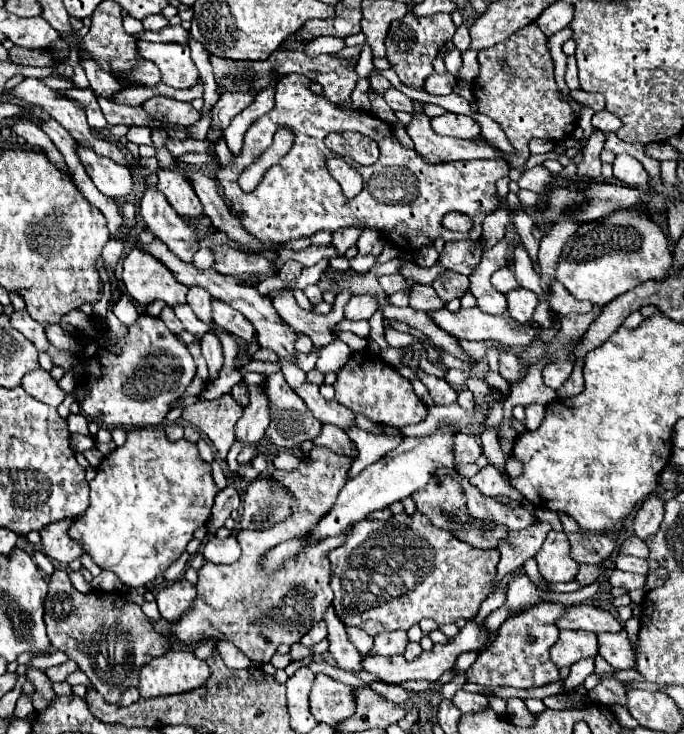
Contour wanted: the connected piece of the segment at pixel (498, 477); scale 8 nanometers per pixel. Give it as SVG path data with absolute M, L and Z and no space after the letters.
M483 467L475 477L471 477L471 485L481 491L485 497L509 497L517 503L523 503L523 497L507 483L505 475L501 475L495 467Z

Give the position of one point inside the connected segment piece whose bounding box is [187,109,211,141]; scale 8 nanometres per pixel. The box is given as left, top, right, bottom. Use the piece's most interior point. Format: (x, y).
(198, 131)

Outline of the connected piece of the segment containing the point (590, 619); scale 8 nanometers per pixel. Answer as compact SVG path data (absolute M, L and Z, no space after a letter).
M571 605L565 609L563 617L555 623L559 629L583 629L591 633L619 633L623 625L601 607L593 605Z

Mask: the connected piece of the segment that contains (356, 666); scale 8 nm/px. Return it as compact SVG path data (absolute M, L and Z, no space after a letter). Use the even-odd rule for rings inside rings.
M329 607L329 611L325 613L325 623L329 629L329 651L333 655L333 659L337 661L337 667L341 667L343 671L363 671L363 655L349 643L347 633L345 633L345 625L339 621L339 617L335 615L333 607Z

